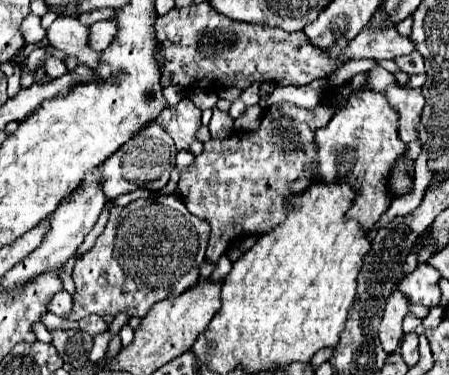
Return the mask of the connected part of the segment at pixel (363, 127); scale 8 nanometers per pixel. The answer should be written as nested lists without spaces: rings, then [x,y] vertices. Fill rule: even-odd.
[[[362,90],[356,98],[350,98],[348,106],[338,110],[324,128],[316,130],[316,148],[318,174],[312,178],[312,182],[336,182],[340,166],[340,176],[346,176],[342,180],[356,190],[356,198],[352,208],[346,212],[346,218],[356,220],[366,232],[372,230],[380,214],[390,206],[386,192],[390,168],[406,150],[404,142],[398,138],[398,114],[390,108],[382,94],[376,94],[374,90]]]

